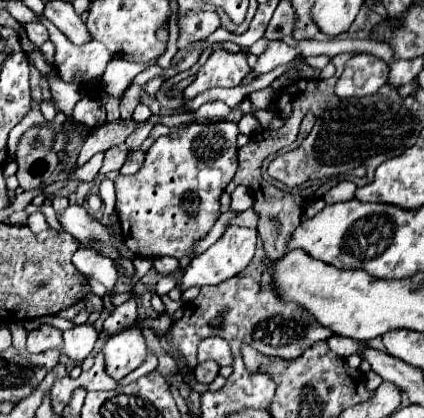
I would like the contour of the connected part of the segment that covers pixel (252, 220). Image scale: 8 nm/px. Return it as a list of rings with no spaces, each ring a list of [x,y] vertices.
[[[253,208],[245,210],[245,212],[241,212],[239,216],[232,219],[229,225],[247,226],[247,228],[255,228],[257,230],[257,226],[259,226],[259,214]]]

